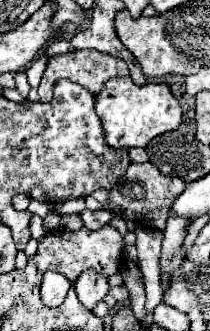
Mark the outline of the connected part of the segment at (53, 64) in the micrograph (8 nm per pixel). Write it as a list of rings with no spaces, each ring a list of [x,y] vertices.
[[[78,50],[74,54],[50,56],[42,82],[38,86],[40,102],[52,100],[52,88],[62,78],[68,78],[84,86],[88,92],[96,94],[96,90],[100,90],[112,76],[128,76],[128,66],[124,60],[110,54],[100,54],[96,50]]]

